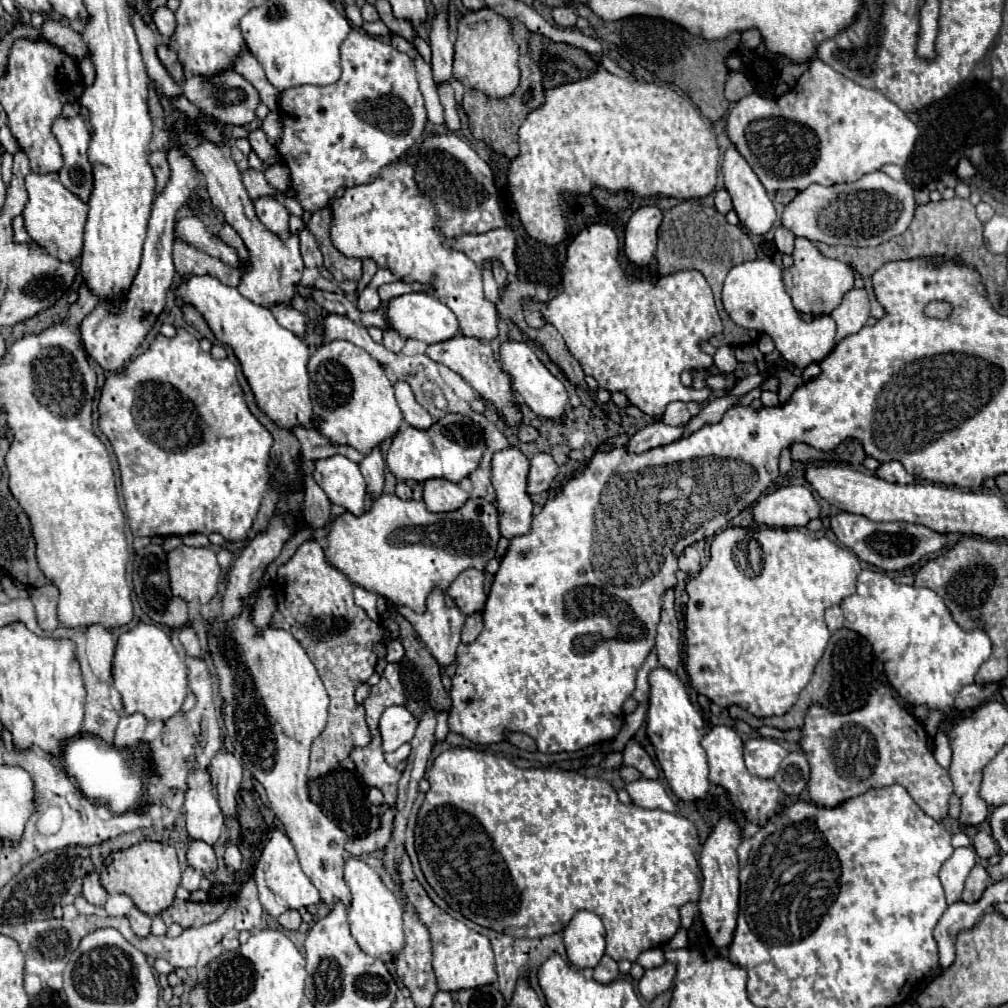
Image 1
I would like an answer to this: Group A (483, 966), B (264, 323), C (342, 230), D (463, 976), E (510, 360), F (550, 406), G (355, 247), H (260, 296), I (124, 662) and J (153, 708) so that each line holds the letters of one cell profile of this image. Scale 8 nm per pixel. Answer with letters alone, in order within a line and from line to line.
A D
B
C G
E F
H
I J

